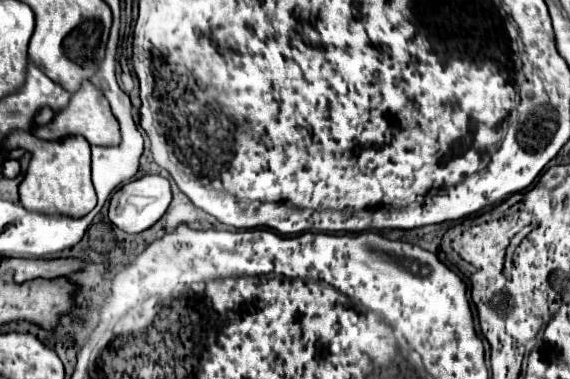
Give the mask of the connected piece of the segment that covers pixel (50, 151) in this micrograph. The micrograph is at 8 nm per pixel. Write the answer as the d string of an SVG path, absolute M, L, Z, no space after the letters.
M29 133L19 145L31 151L29 169L19 185L21 205L25 209L81 217L97 205L91 183L91 147L83 135L69 135L59 141L43 141Z

